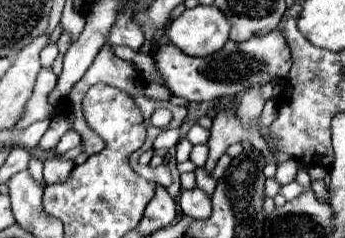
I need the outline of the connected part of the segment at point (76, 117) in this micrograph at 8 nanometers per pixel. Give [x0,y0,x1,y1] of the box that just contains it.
[67,44,187,156]

